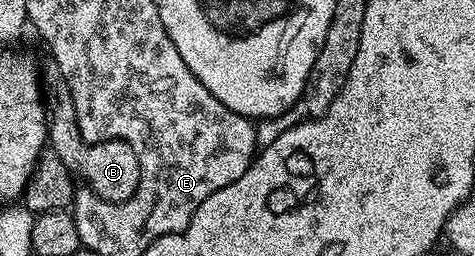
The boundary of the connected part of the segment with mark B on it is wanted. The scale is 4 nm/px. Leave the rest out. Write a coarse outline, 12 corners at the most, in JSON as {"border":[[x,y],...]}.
{"border":[[42,66],[50,152],[100,202],[127,201],[141,163],[124,141],[86,141],[59,68]]}

